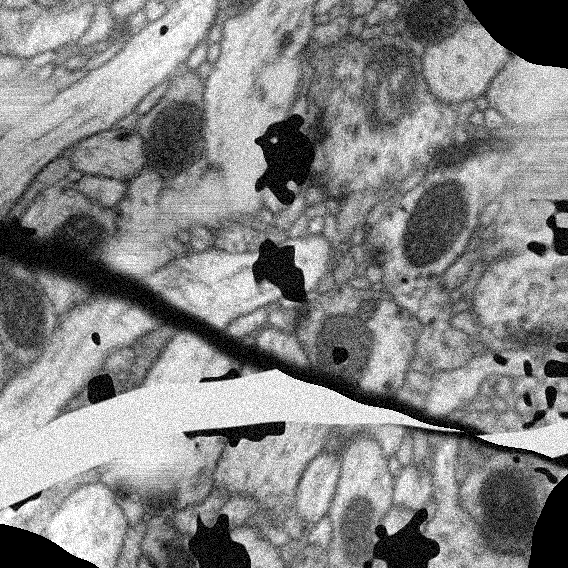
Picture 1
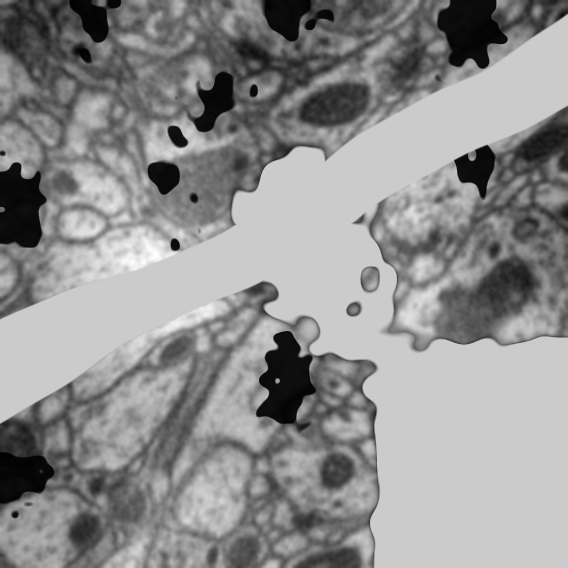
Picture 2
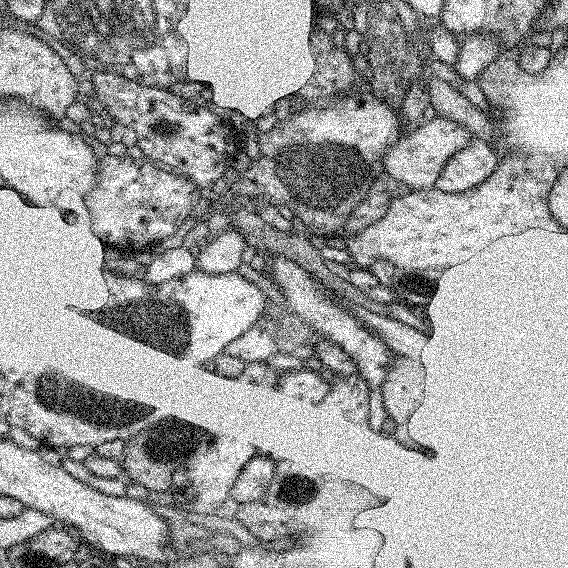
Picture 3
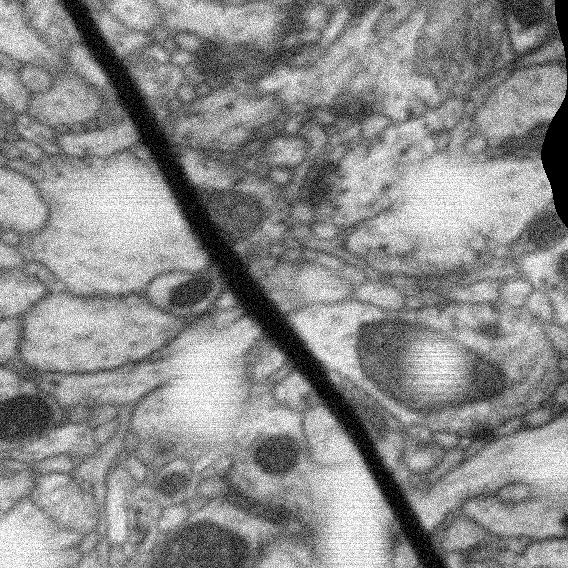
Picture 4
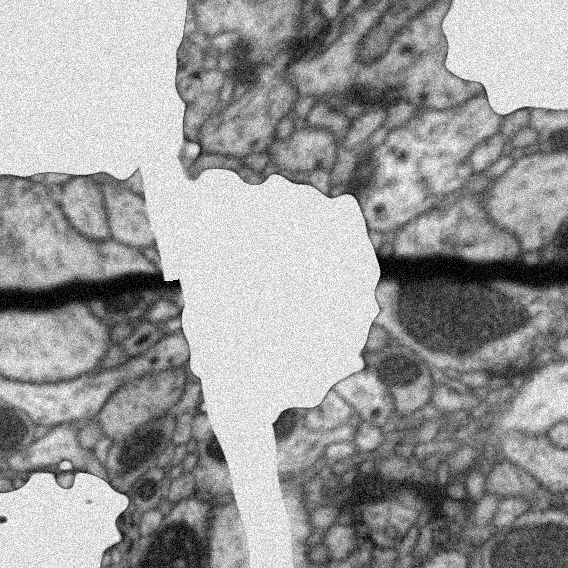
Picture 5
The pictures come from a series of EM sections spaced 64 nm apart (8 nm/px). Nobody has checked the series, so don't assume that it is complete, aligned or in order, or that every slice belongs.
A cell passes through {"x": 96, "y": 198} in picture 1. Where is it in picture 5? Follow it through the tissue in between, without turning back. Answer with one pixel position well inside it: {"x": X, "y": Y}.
{"x": 325, "y": 411}

